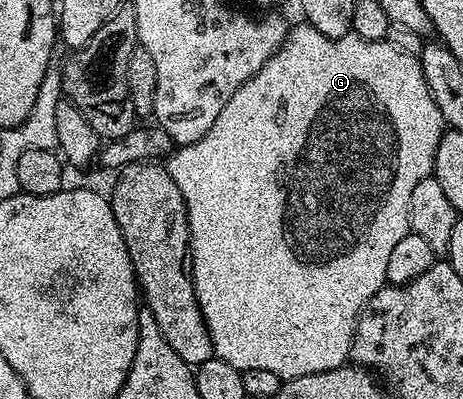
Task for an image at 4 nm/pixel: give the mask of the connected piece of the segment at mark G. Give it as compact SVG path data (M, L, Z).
M305 21L299 22L299 24L299 27L291 26L289 30L287 30L286 42L283 43L282 48L263 65L260 69L260 73L256 73L248 81L244 81L244 85L240 85L240 89L236 89L236 93L232 93L228 105L224 105L224 109L220 109L220 117L216 117L216 121L212 121L212 129L208 129L208 133L204 133L204 137L200 137L200 141L179 146L164 163L166 172L170 174L172 181L176 181L176 185L180 189L180 193L186 202L188 225L190 226L188 270L194 281L196 301L200 305L202 316L208 325L208 333L212 337L215 356L224 361L228 361L228 365L232 365L232 369L236 369L237 371L243 372L250 369L268 369L269 372L276 373L282 381L295 379L296 377L304 377L308 373L324 373L325 371L331 371L332 369L343 366L343 364L350 359L350 350L352 349L352 341L354 340L354 330L358 324L358 316L362 314L362 310L366 307L366 302L369 301L381 287L387 286L386 274L388 273L388 256L392 254L392 249L395 245L400 242L400 237L411 234L408 205L412 201L412 189L416 189L416 185L420 185L420 181L424 181L433 176L436 149L440 145L440 137L443 131L447 130L447 125L442 120L440 109L436 109L436 101L432 101L432 93L428 89L428 81L424 81L424 69L422 68L422 64L415 56L413 59L408 52L401 51L396 44L390 43L391 41L387 41L386 39L364 41L364 37L360 37L353 33L340 37L339 39L333 39L324 33L320 33Z

